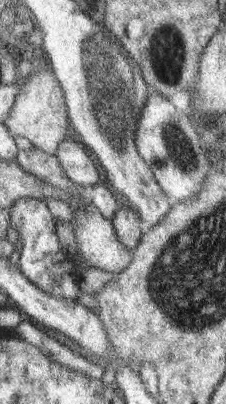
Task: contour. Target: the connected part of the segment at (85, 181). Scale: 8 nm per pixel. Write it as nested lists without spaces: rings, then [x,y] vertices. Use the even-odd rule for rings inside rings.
[[[67,139],[61,141],[56,153],[65,175],[73,183],[81,187],[97,185],[101,182],[101,171],[95,163],[95,159],[87,153],[87,147],[83,143]]]

